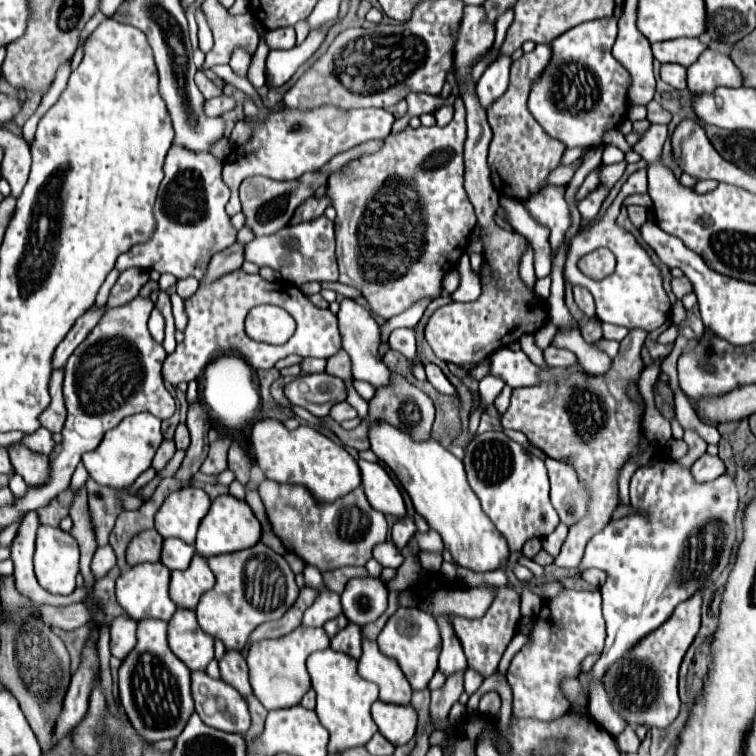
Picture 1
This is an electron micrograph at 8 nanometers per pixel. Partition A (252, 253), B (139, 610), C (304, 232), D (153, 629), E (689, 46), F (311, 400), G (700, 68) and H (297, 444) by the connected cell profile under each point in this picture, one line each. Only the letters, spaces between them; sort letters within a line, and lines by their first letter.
A C
B
D
E
F
G
H

